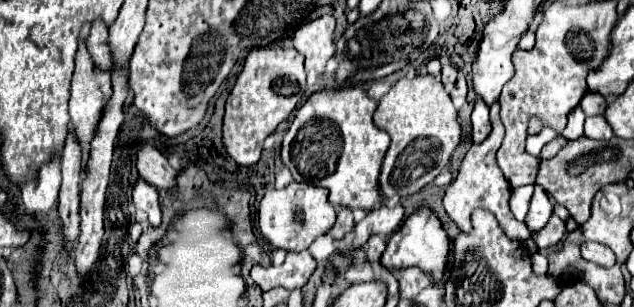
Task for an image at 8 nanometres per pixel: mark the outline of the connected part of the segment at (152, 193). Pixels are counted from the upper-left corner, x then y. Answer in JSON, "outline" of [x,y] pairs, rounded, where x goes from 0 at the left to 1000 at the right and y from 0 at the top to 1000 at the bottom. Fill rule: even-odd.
{"outline":[[[216,586],[210,599],[210,625],[207,625],[207,645],[210,645],[210,664],[232,691],[235,704],[235,723],[238,736],[251,736],[254,730],[254,678],[251,678],[251,638],[248,638],[248,612],[241,612],[235,593],[229,586]]]}

